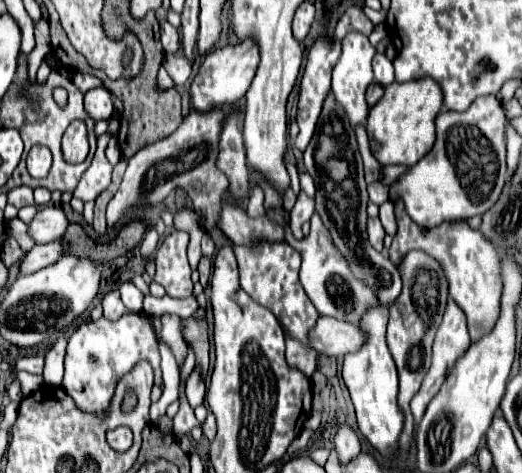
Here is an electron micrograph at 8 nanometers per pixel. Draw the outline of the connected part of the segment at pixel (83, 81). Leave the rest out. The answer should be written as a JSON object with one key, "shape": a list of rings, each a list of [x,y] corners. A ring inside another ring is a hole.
{"shape":[[[75,73],[75,75],[71,77],[71,81],[77,85],[77,89],[79,89],[81,93],[87,93],[89,89],[95,89],[95,87],[101,87],[101,85],[103,85],[95,75],[83,75],[83,73]]]}

